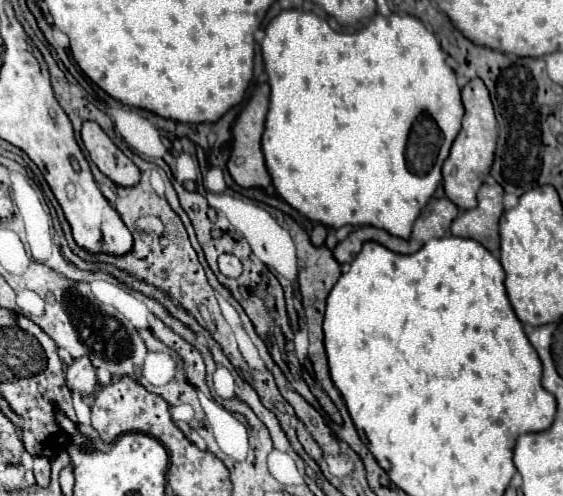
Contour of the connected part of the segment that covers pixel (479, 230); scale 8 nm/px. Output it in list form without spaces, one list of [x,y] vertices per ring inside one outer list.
[[[483,184],[477,194],[479,204],[459,214],[451,224],[451,234],[473,238],[487,250],[499,248],[499,216],[503,214],[503,186]]]

